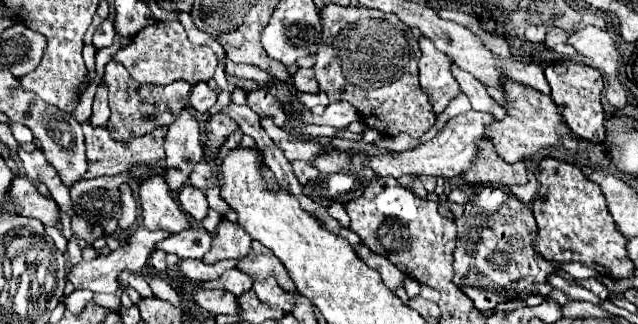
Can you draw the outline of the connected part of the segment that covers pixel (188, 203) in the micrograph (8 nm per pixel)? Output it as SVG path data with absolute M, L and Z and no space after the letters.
M185 186L181 192L179 192L179 206L183 208L185 214L189 214L193 220L201 222L209 210L209 204L205 200L205 194L199 190L199 188L193 188L193 186Z

